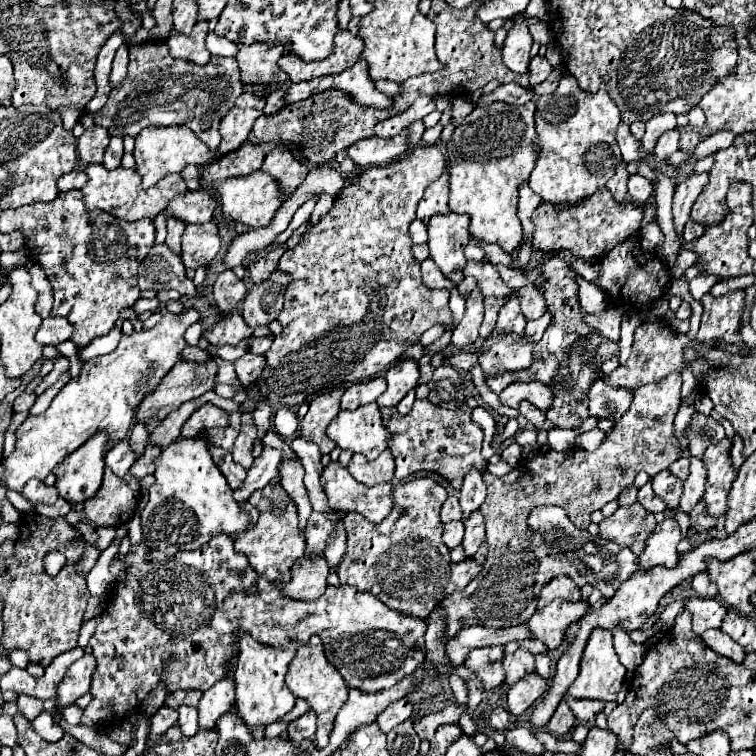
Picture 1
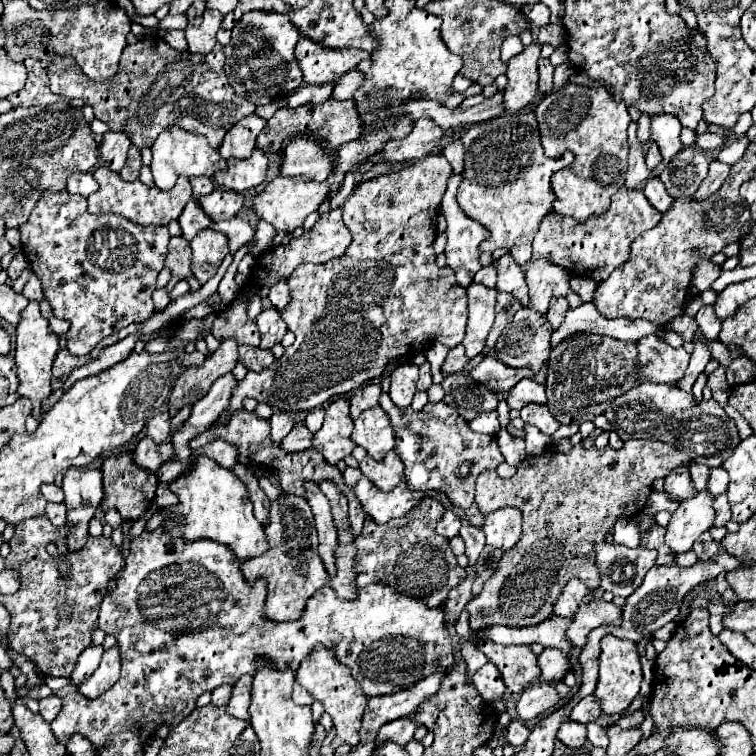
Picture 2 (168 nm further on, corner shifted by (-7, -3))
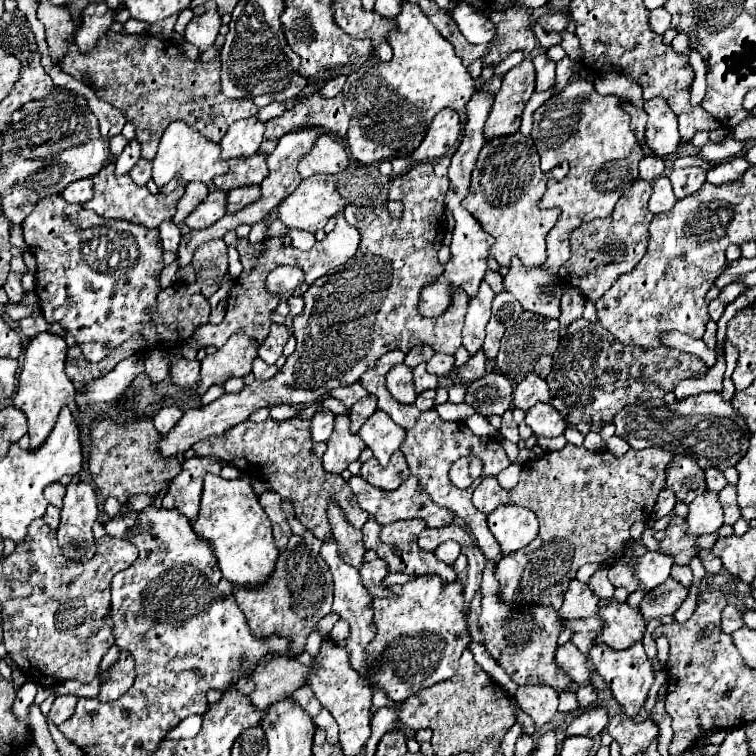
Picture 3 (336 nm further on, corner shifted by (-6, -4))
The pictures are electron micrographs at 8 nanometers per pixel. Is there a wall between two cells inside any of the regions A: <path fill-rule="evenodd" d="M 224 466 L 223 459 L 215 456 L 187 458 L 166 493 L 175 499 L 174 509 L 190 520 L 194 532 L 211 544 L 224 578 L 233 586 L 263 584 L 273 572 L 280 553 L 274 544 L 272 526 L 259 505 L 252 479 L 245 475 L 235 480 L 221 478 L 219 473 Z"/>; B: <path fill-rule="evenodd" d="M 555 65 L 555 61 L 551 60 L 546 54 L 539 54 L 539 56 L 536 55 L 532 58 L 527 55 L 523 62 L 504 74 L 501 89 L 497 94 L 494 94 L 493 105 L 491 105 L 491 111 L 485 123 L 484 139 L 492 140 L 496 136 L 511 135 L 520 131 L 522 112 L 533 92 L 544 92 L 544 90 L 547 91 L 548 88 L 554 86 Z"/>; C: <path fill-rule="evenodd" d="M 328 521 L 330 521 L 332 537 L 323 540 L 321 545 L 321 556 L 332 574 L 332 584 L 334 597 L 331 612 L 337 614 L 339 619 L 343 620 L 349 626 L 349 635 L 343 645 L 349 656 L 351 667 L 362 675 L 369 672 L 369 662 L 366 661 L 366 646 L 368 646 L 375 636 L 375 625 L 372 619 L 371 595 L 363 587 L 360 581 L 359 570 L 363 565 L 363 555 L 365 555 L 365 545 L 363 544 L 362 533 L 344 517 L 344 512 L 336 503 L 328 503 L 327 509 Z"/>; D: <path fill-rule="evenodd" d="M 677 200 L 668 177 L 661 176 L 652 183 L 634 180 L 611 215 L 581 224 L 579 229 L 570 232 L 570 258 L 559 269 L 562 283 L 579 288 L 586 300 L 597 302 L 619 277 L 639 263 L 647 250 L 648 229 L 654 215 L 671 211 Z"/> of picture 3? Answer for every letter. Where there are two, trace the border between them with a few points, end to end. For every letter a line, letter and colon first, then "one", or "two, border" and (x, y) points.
A: two, border (218, 475), (208, 472), (203, 477), (198, 511), (196, 516), (190, 521)
B: two, border (531, 58), (535, 74), (534, 88), (536, 91)
C: two, border (332, 536), (338, 545), (341, 556), (357, 571)
D: two, border (651, 183), (647, 207), (653, 215)

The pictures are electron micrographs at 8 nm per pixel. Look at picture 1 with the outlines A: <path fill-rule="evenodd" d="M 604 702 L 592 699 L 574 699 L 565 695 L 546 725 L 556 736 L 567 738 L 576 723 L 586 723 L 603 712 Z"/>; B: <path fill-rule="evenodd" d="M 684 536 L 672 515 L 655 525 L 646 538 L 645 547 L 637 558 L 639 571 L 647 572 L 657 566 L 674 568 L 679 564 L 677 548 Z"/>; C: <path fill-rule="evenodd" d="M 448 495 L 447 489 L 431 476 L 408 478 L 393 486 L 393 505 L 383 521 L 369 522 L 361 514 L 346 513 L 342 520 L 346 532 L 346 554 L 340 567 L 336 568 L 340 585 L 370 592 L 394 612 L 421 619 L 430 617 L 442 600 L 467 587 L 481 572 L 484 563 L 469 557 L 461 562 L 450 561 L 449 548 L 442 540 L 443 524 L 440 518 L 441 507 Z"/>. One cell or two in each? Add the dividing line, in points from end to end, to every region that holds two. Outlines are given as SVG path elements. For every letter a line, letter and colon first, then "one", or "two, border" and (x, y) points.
A: two, border (564, 698), (569, 710), (577, 721)
B: one
C: one

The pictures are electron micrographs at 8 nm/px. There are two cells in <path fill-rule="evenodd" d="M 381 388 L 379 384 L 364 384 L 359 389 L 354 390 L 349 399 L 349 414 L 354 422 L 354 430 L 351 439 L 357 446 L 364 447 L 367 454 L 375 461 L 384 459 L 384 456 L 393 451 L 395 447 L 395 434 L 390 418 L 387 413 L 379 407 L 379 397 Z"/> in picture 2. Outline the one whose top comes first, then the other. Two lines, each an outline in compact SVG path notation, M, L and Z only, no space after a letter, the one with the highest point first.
M364 384L364 386L354 390L353 395L349 399L350 418L352 420L358 419L363 411L379 406L380 394L381 388L379 384Z
M372 407L353 420L354 430L351 439L357 446L364 447L367 454L375 461L384 459L384 456L395 447L395 434L390 418L382 407Z

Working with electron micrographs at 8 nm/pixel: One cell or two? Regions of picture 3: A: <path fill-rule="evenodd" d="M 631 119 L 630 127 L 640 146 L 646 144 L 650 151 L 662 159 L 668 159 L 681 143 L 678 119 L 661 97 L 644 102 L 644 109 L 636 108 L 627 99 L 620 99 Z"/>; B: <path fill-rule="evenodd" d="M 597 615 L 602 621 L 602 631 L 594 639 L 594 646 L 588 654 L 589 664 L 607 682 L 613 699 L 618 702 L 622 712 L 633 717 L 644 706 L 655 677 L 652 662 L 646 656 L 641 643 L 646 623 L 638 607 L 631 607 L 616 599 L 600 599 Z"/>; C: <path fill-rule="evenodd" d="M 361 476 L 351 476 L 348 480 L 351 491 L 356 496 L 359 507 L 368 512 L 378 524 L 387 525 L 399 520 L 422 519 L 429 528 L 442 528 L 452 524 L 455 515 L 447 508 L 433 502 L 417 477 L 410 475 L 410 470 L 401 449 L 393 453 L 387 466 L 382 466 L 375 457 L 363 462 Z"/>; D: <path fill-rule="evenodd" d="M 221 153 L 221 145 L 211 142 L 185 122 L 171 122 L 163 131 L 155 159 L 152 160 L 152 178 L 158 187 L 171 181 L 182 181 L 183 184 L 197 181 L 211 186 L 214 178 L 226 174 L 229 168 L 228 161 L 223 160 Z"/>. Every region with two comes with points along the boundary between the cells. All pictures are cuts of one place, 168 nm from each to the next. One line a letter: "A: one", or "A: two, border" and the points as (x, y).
A: two, border (644, 108), (647, 114), (643, 133), (643, 141), (645, 143)
B: two, border (640, 642), (635, 642), (622, 649), (615, 649), (606, 643), (594, 644)
C: two, border (409, 474), (392, 490), (377, 487), (361, 477)
D: one

